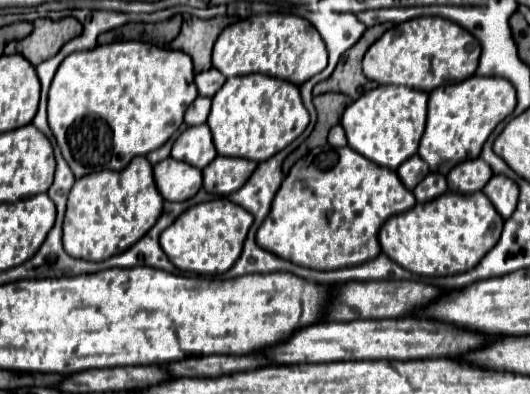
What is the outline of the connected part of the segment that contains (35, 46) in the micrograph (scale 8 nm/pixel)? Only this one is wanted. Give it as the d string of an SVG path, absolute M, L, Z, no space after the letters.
M64 17L60 21L36 19L34 31L18 41L18 53L24 55L34 67L42 61L54 57L64 43L82 33L82 23L74 17Z

